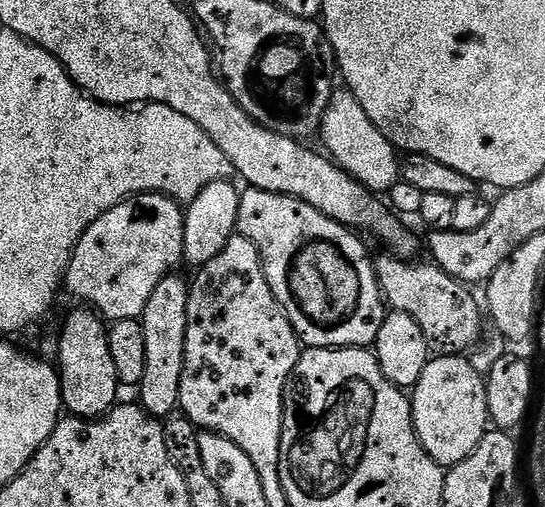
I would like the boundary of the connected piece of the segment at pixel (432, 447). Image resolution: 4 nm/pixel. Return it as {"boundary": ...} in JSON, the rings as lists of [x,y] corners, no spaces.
{"boundary":[[[458,354],[433,357],[410,394],[412,423],[418,440],[424,451],[445,468],[466,460],[490,430],[485,375],[481,371],[479,374],[466,359]]]}

